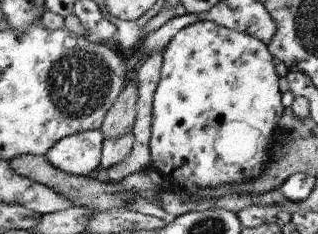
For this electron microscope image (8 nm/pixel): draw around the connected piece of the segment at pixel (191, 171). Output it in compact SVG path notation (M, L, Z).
M202 20L194 22L184 29L181 29L171 39L163 53L163 64L161 67L160 81L158 82L152 104L152 135L149 139L149 150L152 163L147 169L160 172L162 177L169 184L192 183L198 188L215 188L216 186L226 186L228 184L242 184L250 180L256 180L258 176L265 173L267 164L271 159L270 145L274 132L280 125L282 111L285 111L280 103L280 91L278 91L278 73L276 73L276 63L272 57L272 51L265 42L250 34L239 32L238 30L228 29L217 23Z

